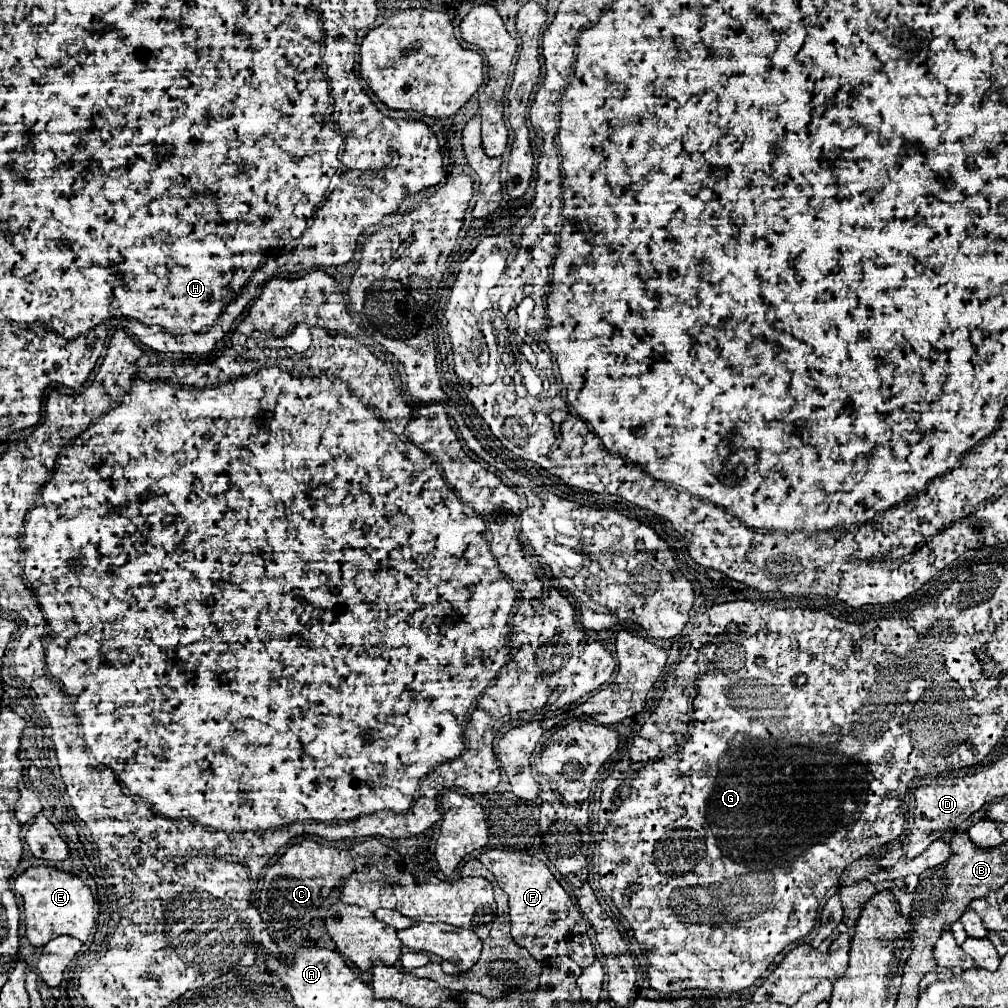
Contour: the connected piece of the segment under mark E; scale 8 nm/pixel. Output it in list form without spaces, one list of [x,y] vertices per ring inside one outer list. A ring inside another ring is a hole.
[[[36,866],[36,868],[28,868],[20,876],[16,876],[14,890],[16,890],[16,894],[22,896],[24,920],[26,920],[26,938],[34,948],[44,946],[52,938],[62,936],[62,934],[74,936],[80,942],[88,940],[88,936],[90,936],[90,932],[94,928],[94,920],[96,920],[96,900],[94,900],[90,888],[78,876],[68,874],[64,870],[58,870],[58,868],[50,868],[50,866]]]

